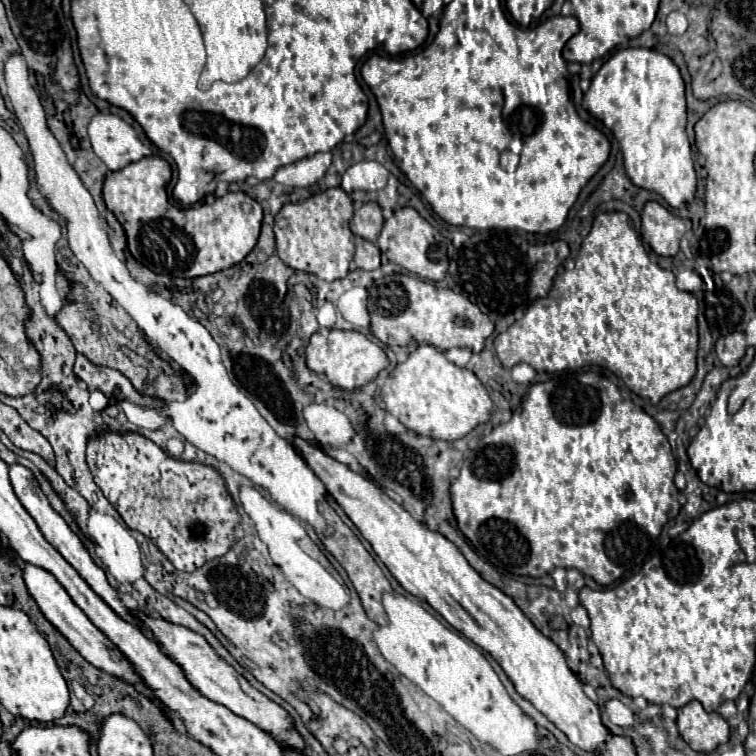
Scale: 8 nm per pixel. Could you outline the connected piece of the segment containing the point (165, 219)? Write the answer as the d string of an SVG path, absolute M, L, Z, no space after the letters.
M145 156L117 172L109 172L105 178L103 200L107 208L115 214L115 218L121 222L121 226L125 228L129 252L133 254L133 258L157 274L169 274L179 278L207 276L239 264L253 250L260 235L263 209L259 202L247 196L245 192L228 192L218 197L212 204L200 203L185 210L169 204L167 190L165 190L169 178L171 178L171 166L161 156Z

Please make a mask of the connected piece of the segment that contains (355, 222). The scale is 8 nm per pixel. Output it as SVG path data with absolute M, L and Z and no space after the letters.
M365 202L361 204L351 222L349 222L349 228L355 236L361 236L365 240L371 240L375 242L379 238L379 232L383 228L383 214L381 214L381 208L377 202Z

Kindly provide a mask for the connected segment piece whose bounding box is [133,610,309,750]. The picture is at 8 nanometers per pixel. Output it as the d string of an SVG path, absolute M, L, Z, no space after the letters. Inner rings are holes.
M133 610L133 614L137 614L139 618L143 618L143 628L149 630L153 634L153 640L161 646L161 650L165 650L165 654L177 662L187 680L207 698L211 698L217 704L227 706L231 712L235 712L237 716L253 722L255 726L259 726L261 730L265 730L267 734L271 734L279 744L281 742L289 742L289 746L301 746L301 750L309 750L307 742L303 740L303 736L297 732L293 718L289 716L289 712L285 708L281 708L279 704L275 704L273 700L269 700L265 694L261 694L259 690L255 690L231 664L227 664L209 644L201 634L195 634L183 626L165 622L161 618L149 618L145 612L141 610Z

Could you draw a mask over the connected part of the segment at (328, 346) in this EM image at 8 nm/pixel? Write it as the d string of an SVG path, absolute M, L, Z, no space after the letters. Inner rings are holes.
M321 328L319 332L311 336L307 344L307 366L319 374L325 374L333 386L355 390L375 380L377 374L389 366L389 358L383 348L379 348L375 342L371 342L361 332Z

